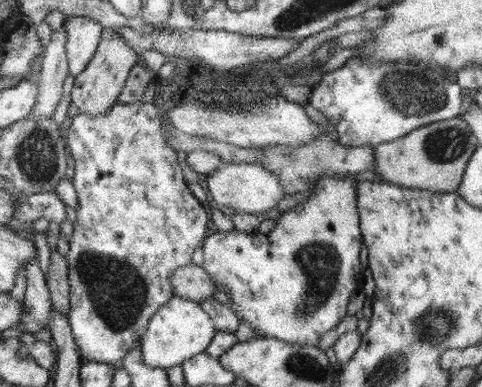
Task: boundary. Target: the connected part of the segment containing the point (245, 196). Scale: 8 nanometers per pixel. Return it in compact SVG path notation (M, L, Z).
M227 163L220 165L204 177L204 182L215 203L230 206L237 213L261 214L285 198L285 189L275 173L261 166L261 163Z

